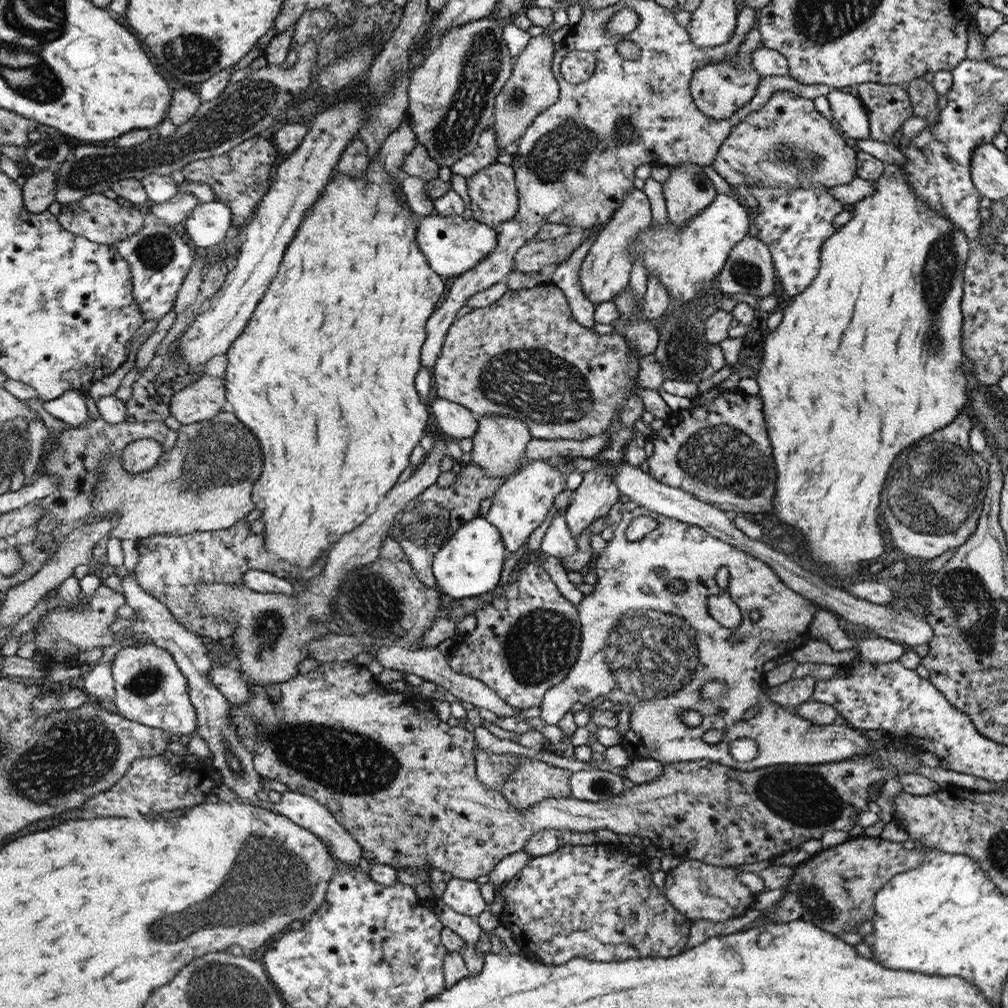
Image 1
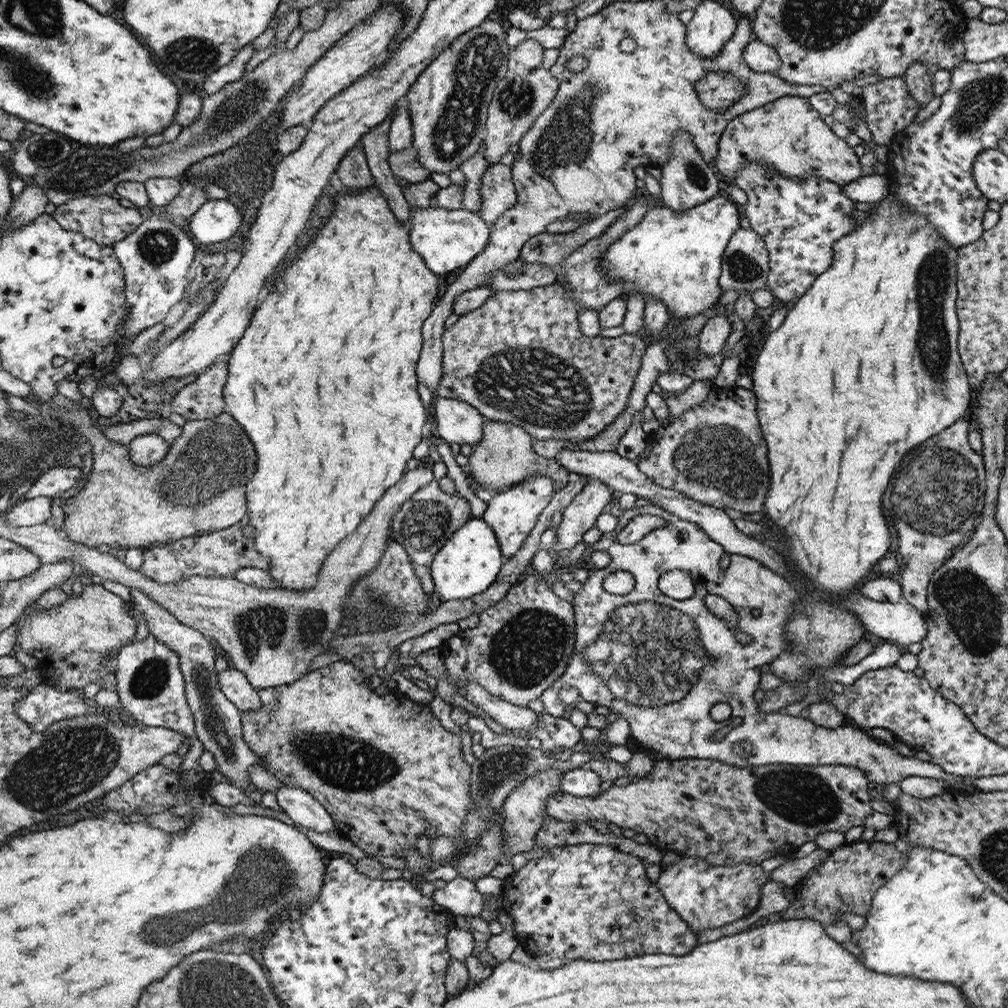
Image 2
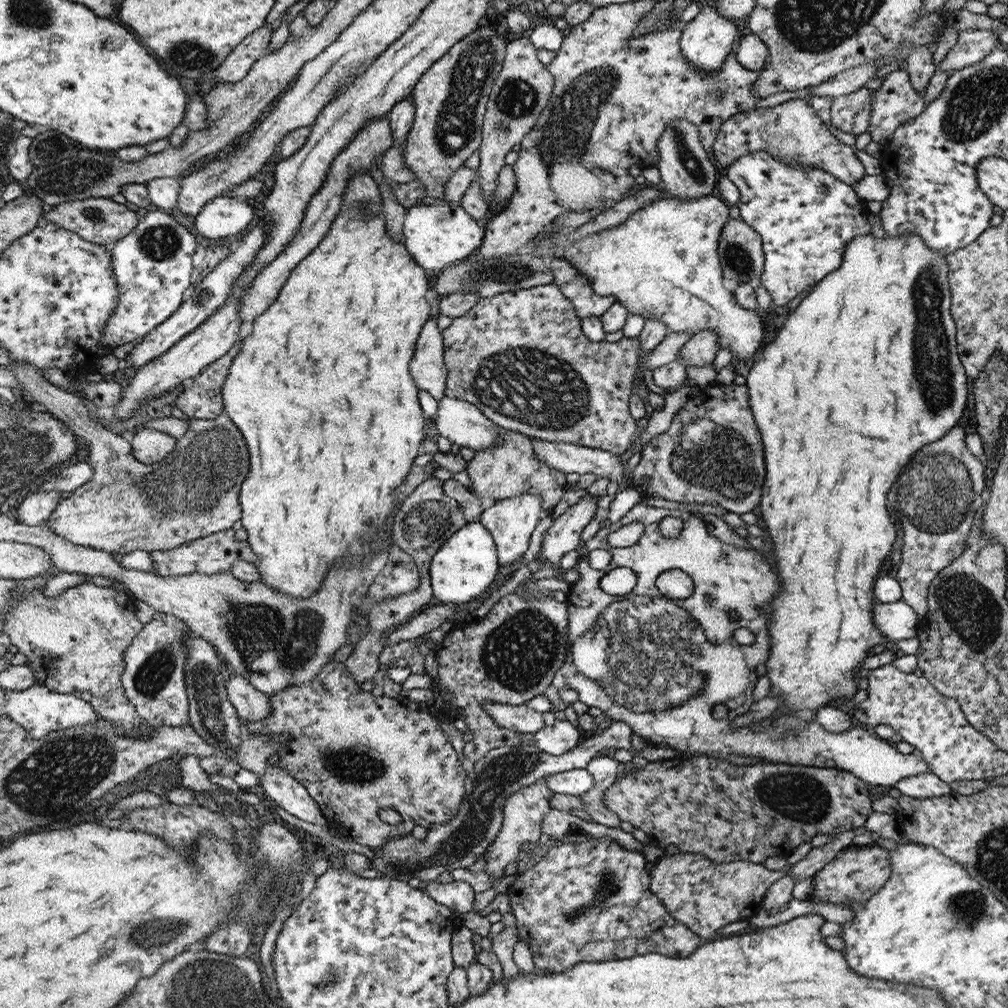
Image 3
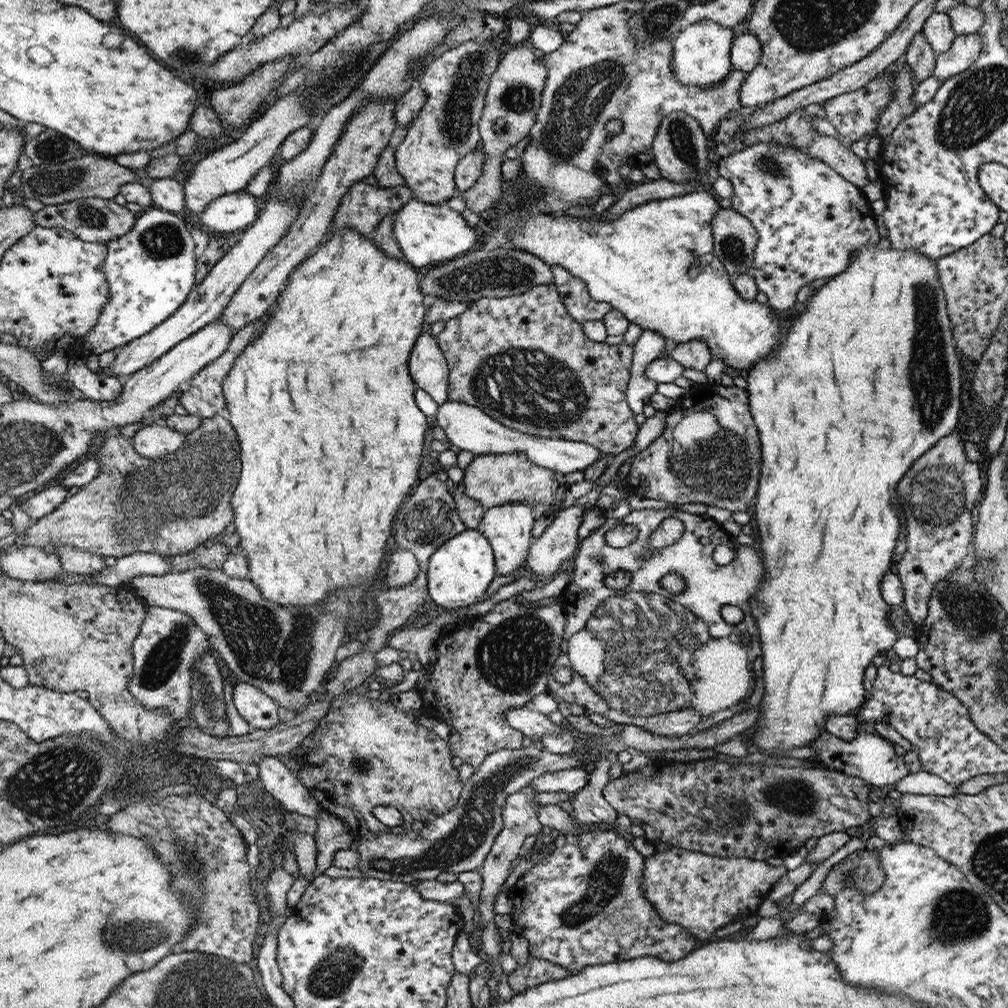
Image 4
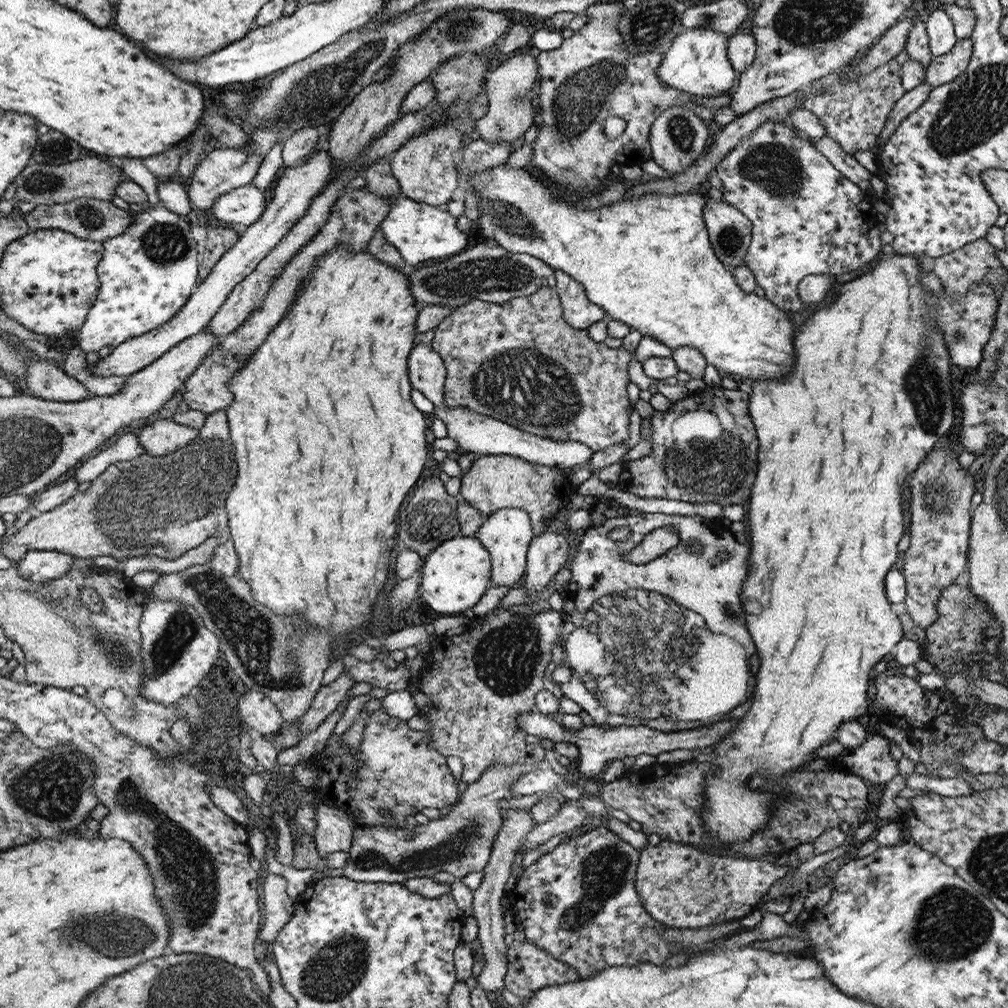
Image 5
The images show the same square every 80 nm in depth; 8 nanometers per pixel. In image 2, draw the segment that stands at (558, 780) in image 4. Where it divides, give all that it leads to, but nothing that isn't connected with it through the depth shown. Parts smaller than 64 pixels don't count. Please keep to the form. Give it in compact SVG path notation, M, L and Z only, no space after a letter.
M570 769L561 780L561 790L580 798L597 797L601 795L602 781L603 778L593 770Z

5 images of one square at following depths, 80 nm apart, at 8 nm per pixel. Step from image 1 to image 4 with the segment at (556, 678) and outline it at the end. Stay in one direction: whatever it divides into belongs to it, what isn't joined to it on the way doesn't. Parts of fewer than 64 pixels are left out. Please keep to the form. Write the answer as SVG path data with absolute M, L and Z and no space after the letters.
M515 597L500 602L487 614L481 615L482 620L474 620L468 628L454 631L452 634L441 635L436 643L436 665L429 670L427 683L420 692L424 702L424 712L432 717L454 726L460 734L460 741L449 743L453 756L462 758L475 770L490 753L502 749L522 748L524 735L510 727L505 718L508 706L522 706L542 692L546 692L548 678L554 670L556 658L562 654L562 640L567 626L567 613L559 604L537 606L520 602Z

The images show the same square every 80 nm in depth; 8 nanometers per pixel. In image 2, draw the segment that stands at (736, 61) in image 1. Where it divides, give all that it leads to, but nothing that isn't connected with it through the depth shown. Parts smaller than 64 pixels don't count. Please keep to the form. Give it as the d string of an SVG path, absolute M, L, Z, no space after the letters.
M708 71L702 80L696 82L696 95L708 110L724 113L736 102L736 94L742 94L744 88L742 80L728 74L728 71Z

